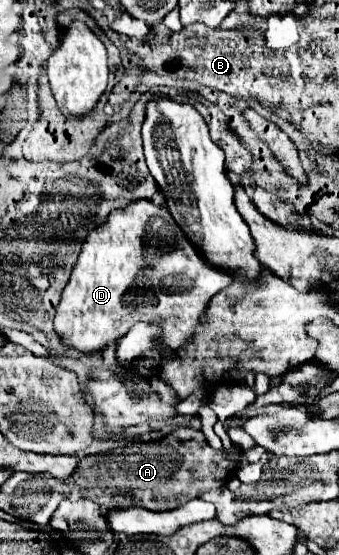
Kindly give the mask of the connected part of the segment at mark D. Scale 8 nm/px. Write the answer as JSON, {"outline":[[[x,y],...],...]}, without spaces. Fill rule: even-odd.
{"outline":[[[135,201],[121,211],[113,211],[109,221],[103,227],[93,229],[83,241],[79,261],[57,305],[53,329],[65,347],[77,349],[83,355],[95,355],[109,343],[117,343],[121,337],[125,337],[135,323],[155,323],[161,327],[159,341],[175,351],[181,347],[181,343],[191,339],[193,327],[197,327],[197,319],[201,311],[205,311],[209,299],[231,283],[233,275],[213,271],[213,267],[209,267],[201,255],[197,255],[197,249],[187,243],[185,235],[173,223],[167,207],[153,205],[151,201]]]}

